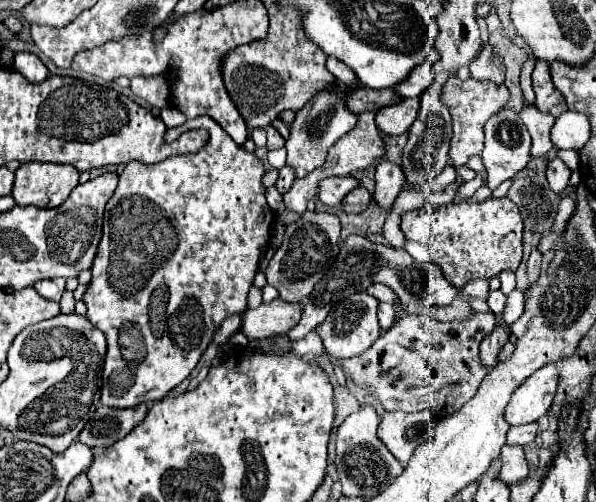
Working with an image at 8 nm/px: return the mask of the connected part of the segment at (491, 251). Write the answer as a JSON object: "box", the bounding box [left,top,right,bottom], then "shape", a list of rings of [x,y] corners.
{"box":[400,199,522,289],"shape":[[[488,199],[482,203],[474,201],[458,201],[444,207],[436,207],[432,213],[426,213],[424,209],[414,209],[402,213],[400,229],[408,241],[416,241],[424,245],[434,263],[440,265],[444,279],[452,283],[456,289],[462,289],[468,281],[474,279],[492,279],[498,277],[504,269],[516,271],[522,259],[522,217],[518,207],[510,199]]]}

